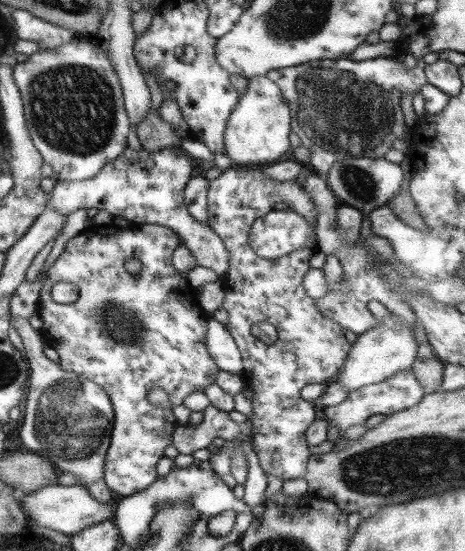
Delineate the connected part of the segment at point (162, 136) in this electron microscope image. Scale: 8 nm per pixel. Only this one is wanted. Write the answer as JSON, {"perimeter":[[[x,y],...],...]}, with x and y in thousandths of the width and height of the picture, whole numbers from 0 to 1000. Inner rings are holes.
{"perimeter":[[[327,198],[310,218],[290,227],[290,245],[312,274],[342,274],[383,265],[389,250],[372,240],[372,229],[342,212]]]}

